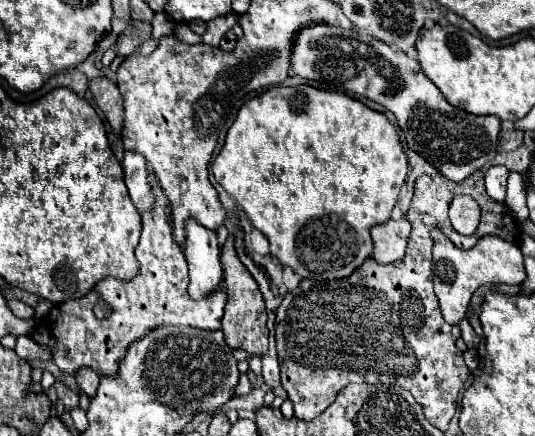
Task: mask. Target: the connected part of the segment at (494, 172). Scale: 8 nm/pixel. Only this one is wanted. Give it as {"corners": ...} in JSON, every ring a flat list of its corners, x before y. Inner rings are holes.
{"corners":[[490,167,486,171,486,191,498,203,504,203,506,199,506,179,508,179,506,167]]}

